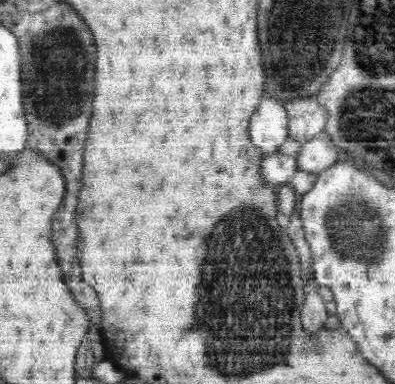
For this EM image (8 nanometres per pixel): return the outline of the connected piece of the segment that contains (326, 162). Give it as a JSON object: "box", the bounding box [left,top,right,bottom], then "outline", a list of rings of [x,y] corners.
{"box":[297,131,339,173],"outline":[[[320,131],[310,141],[301,145],[297,155],[297,166],[302,171],[319,173],[336,163],[339,155],[331,137],[325,131]]]}

